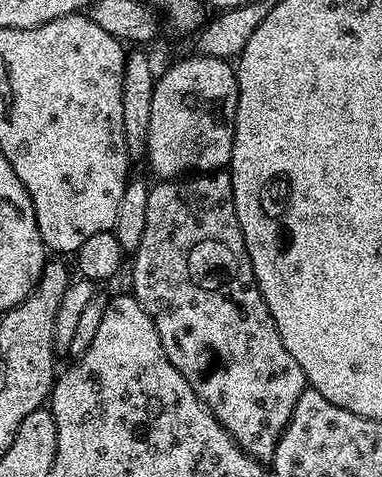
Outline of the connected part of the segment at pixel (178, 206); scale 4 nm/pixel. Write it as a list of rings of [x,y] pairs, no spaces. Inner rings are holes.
[[[227,170],[196,173],[191,177],[169,179],[149,186],[148,200],[146,201],[146,233],[142,233],[142,241],[134,253],[136,259],[132,263],[132,287],[131,294],[146,309],[150,321],[154,321],[154,329],[158,329],[158,341],[162,341],[162,349],[166,349],[166,357],[170,357],[170,365],[190,381],[190,389],[206,404],[210,413],[232,435],[232,440],[250,457],[261,461],[271,461],[274,457],[274,449],[294,413],[294,405],[298,405],[298,397],[308,387],[308,378],[302,373],[302,365],[290,357],[286,345],[282,345],[282,337],[278,337],[278,325],[274,325],[274,317],[270,317],[270,309],[262,297],[262,293],[256,284],[252,262],[248,256],[248,250],[242,237],[242,229],[238,225],[238,213],[234,209],[234,189],[232,188],[232,176]]]

